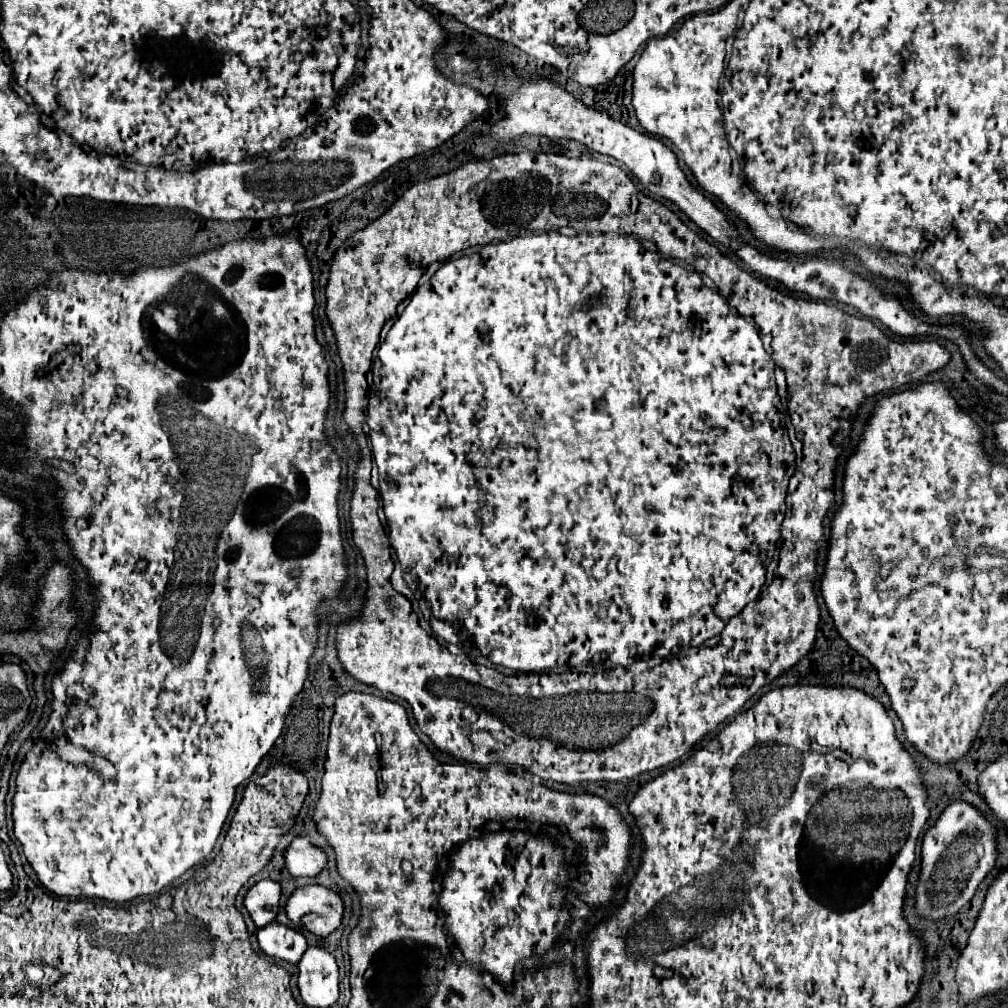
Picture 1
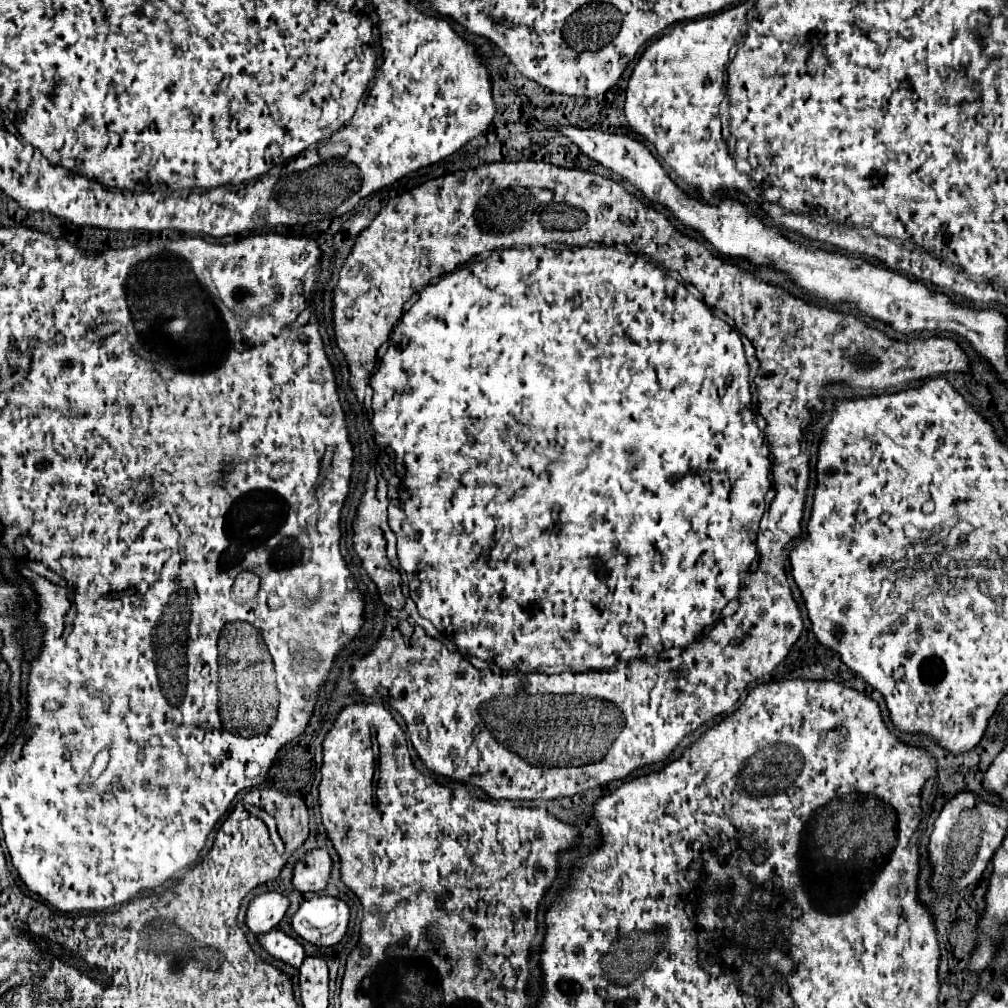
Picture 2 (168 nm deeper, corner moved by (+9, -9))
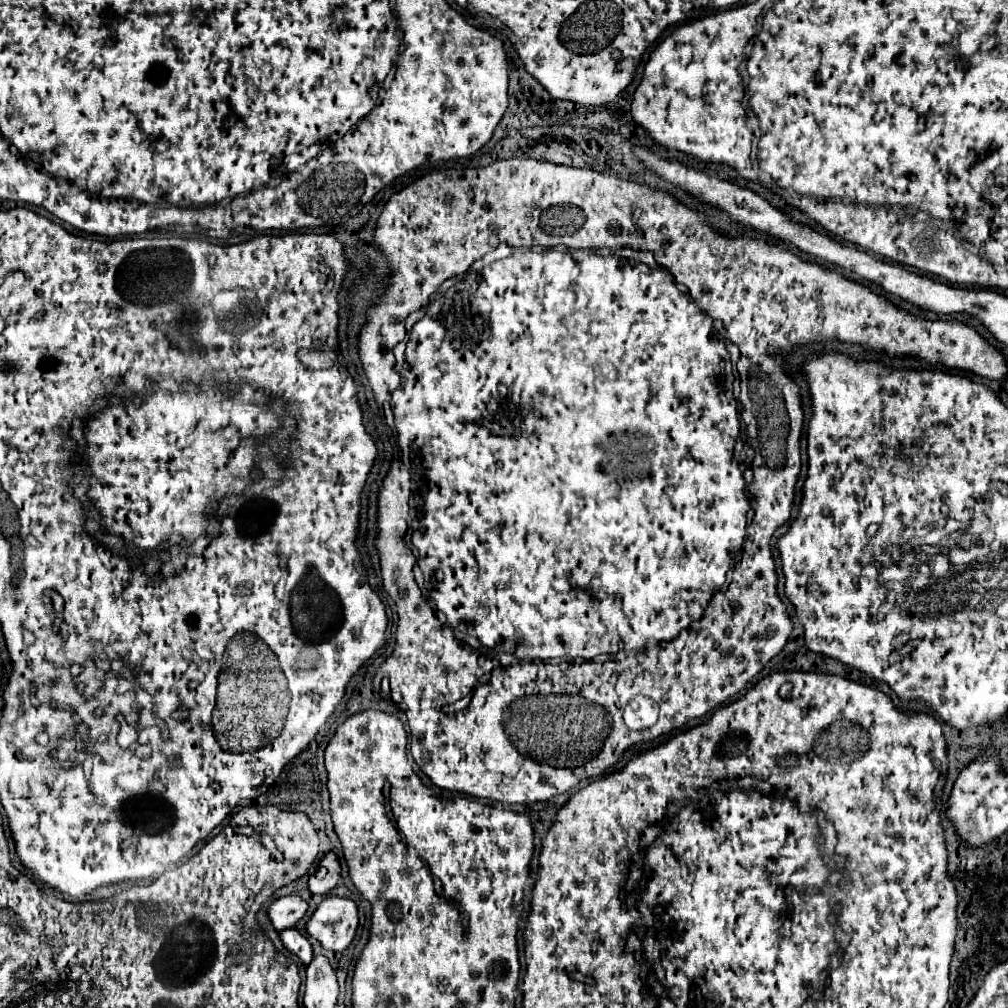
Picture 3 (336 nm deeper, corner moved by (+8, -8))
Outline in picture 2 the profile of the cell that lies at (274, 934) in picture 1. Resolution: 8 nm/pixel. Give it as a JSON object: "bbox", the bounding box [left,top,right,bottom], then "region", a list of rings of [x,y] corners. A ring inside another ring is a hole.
{"bbox":[258,928,306,968],"region":[[[278,928],[258,936],[258,940],[264,946],[264,950],[268,950],[276,960],[282,960],[294,968],[298,968],[306,956],[302,944]]]}

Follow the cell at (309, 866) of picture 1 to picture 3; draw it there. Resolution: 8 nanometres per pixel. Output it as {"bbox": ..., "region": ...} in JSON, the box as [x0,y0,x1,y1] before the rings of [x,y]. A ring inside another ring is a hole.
{"bbox":[309,851,341,895],"region":[[[333,851],[325,853],[317,871],[313,875],[309,875],[309,891],[313,895],[327,895],[339,881],[339,875],[341,875],[341,867],[339,867],[339,861],[337,861],[337,855]]]}

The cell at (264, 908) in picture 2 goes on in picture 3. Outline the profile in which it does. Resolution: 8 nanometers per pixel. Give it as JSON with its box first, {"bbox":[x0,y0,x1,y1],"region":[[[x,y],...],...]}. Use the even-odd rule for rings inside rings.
{"bbox":[267,895,307,931],"region":[[[287,895],[287,897],[279,897],[277,901],[271,903],[267,917],[271,921],[271,925],[281,931],[281,929],[289,929],[295,927],[295,923],[307,913],[307,903],[299,897],[299,895]]]}

